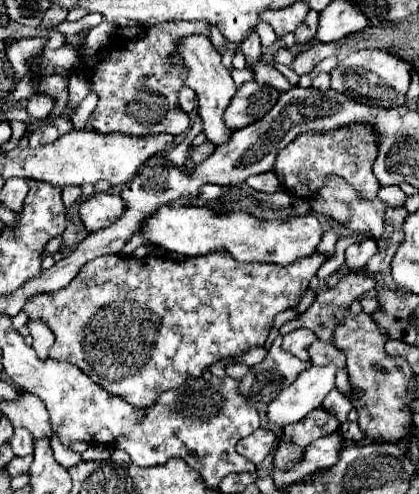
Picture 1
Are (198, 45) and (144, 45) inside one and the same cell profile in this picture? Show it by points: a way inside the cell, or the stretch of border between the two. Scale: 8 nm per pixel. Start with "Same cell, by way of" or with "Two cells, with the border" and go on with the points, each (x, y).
Two cells, with the border (185, 85), (188, 72), (178, 51), (179, 42), (183, 38), (188, 37), (188, 35), (195, 34), (209, 38)

